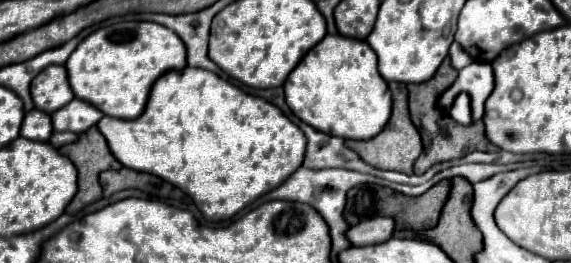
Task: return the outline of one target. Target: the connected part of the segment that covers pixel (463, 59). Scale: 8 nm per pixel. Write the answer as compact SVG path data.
M452 43L452 47L450 47L450 59L452 59L452 67L454 69L462 69L462 67L466 67L470 63L468 53L464 53L458 43Z

